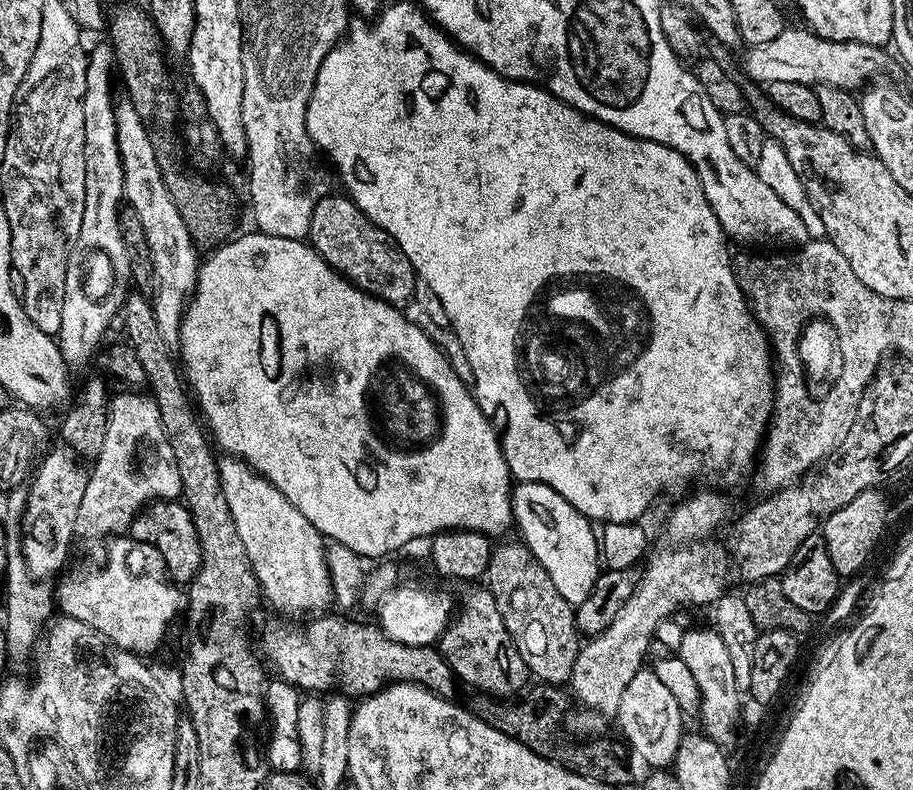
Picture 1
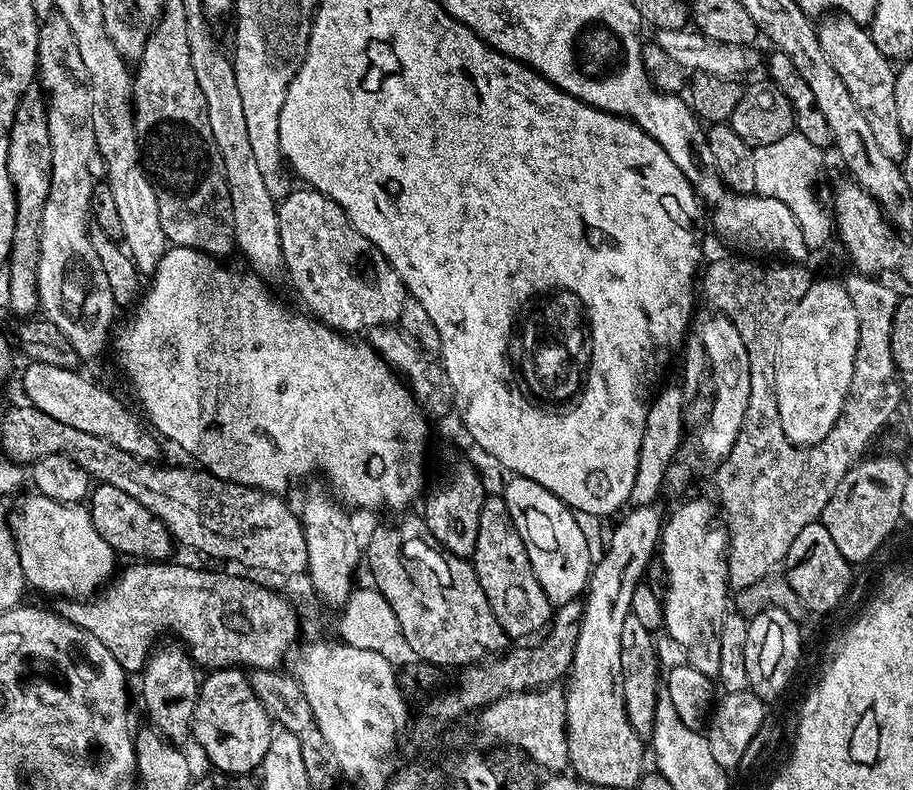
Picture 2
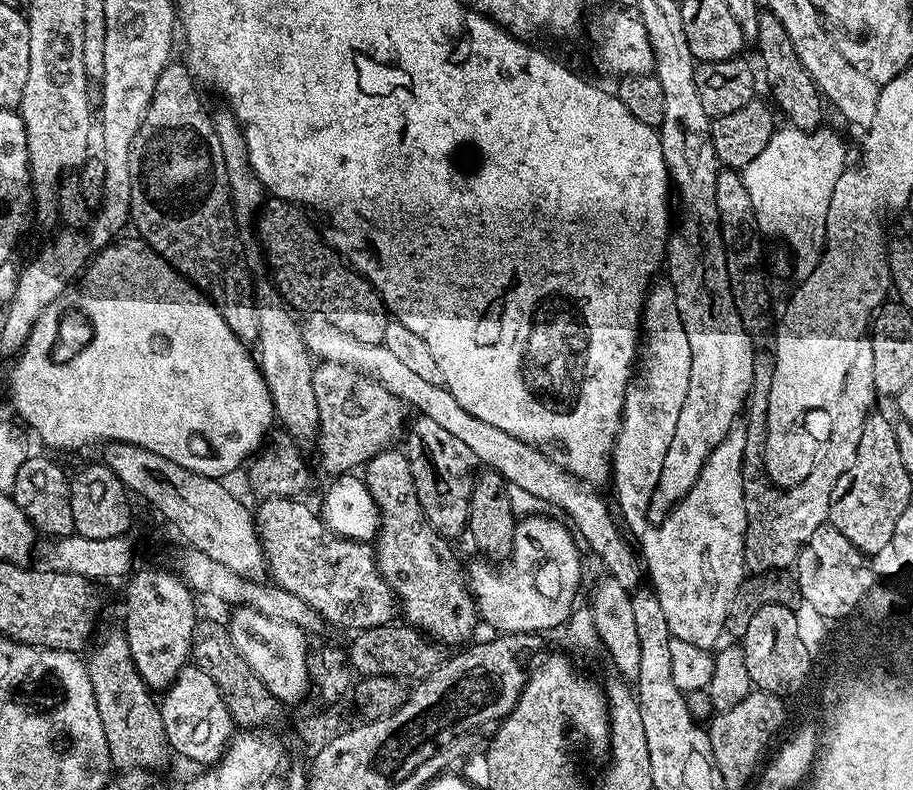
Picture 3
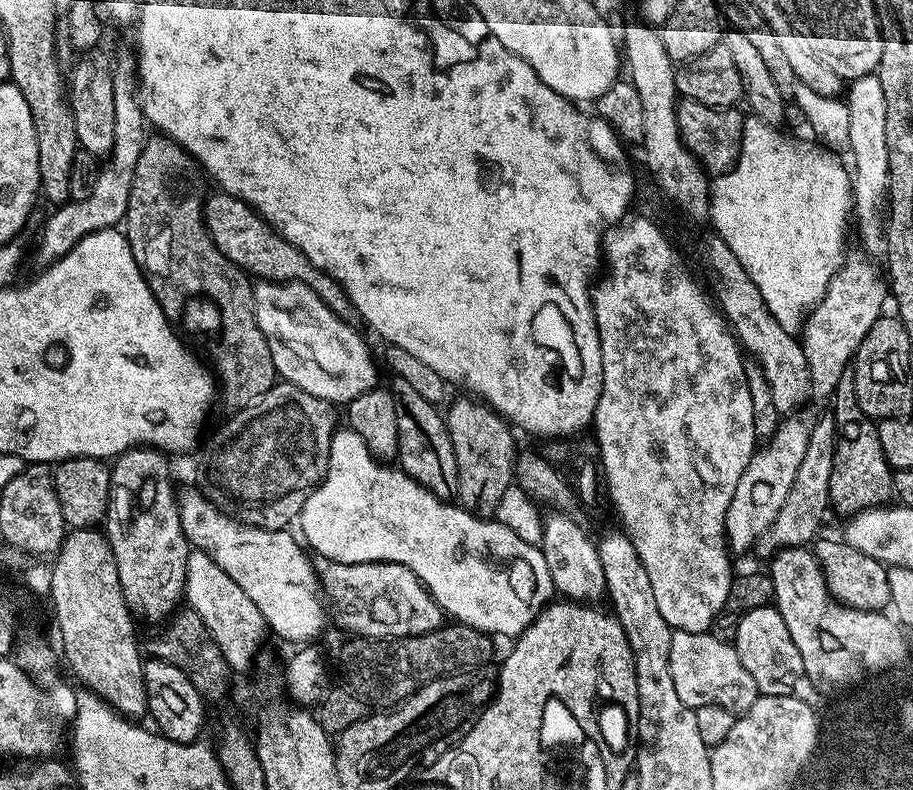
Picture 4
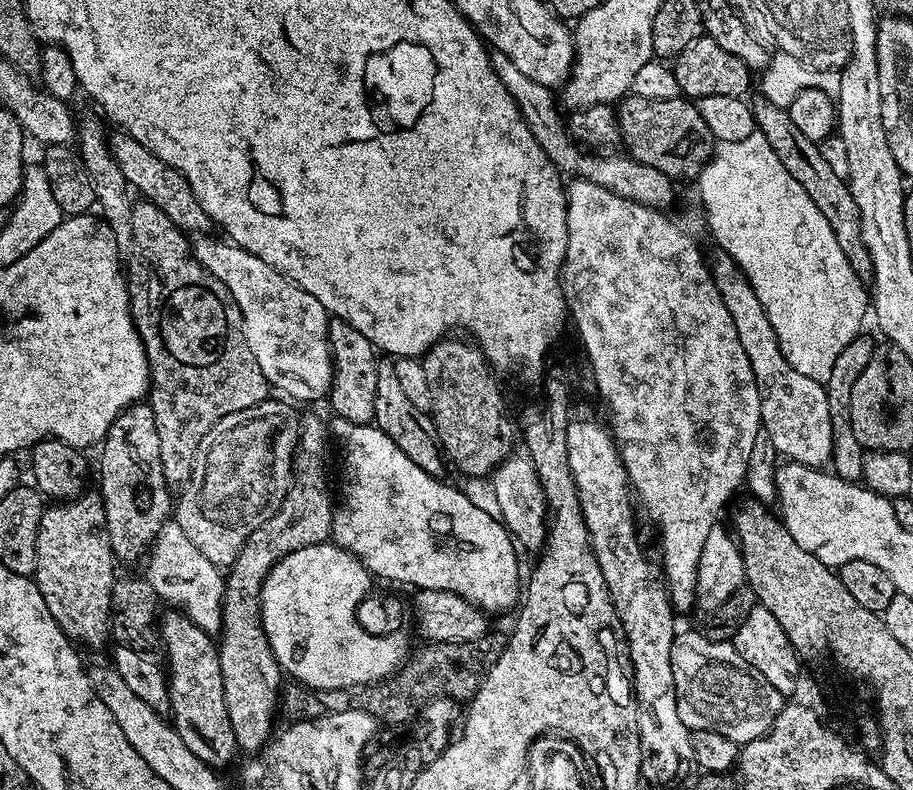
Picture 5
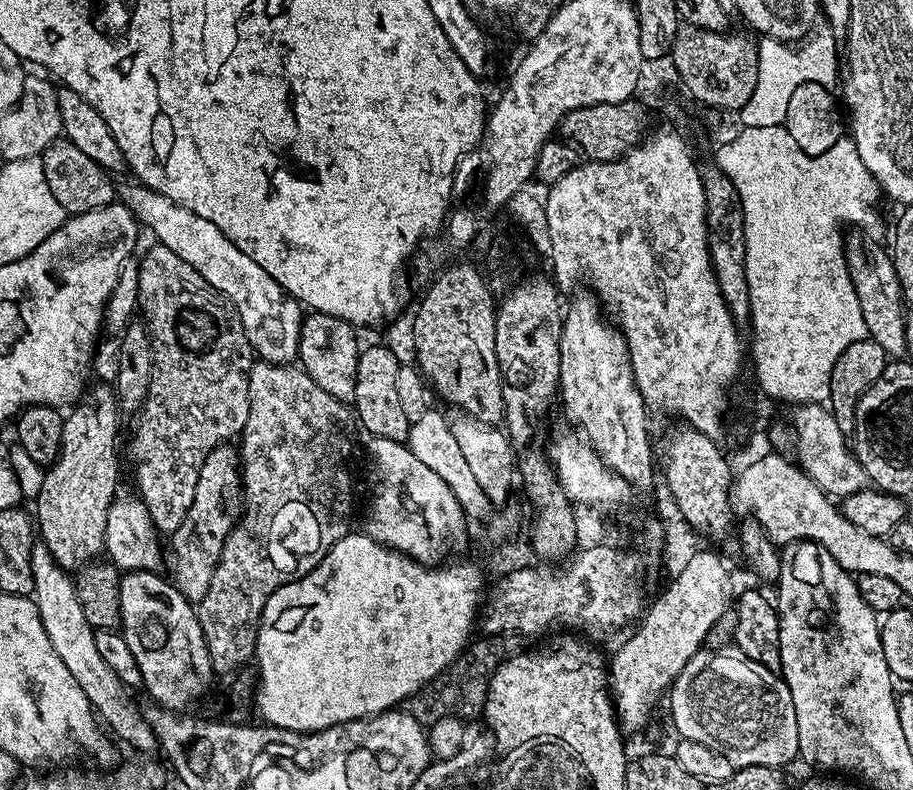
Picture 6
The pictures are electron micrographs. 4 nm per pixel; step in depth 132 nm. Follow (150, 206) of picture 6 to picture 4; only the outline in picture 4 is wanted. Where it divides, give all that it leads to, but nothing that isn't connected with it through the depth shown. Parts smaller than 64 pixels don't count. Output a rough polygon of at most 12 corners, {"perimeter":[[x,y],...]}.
{"perimeter":[[300,281],[253,285],[277,375],[338,406],[377,387],[363,338]]}

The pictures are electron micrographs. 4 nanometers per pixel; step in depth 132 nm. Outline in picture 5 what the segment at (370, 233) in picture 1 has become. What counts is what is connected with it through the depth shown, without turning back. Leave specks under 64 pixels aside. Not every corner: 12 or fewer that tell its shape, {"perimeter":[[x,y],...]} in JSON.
{"perimeter":[[123,130],[110,136],[126,182],[177,228],[207,233],[192,184]]}

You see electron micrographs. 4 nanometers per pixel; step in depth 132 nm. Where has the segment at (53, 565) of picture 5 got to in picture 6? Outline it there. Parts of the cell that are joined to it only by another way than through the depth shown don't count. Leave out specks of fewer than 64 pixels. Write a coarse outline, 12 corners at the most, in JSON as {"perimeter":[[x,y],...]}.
{"perimeter":[[89,387],[36,492],[66,570],[104,552],[118,495],[118,397]]}

